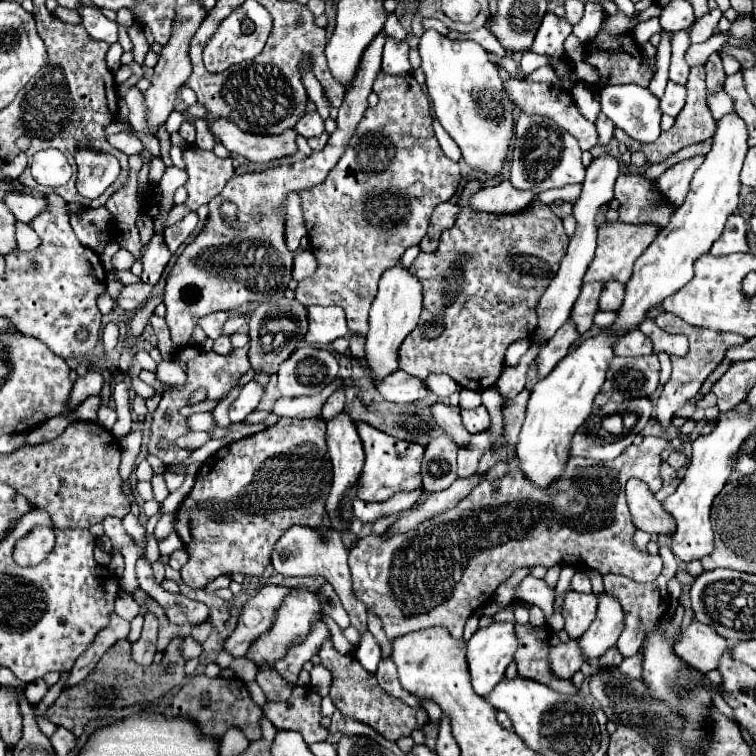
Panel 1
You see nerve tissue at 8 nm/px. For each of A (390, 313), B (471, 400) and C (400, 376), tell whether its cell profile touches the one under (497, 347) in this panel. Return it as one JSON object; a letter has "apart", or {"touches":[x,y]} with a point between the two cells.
{"A":{"touches":[419,314]},"B":{"touches":[472,388]},"C":{"touches":[411,374]}}

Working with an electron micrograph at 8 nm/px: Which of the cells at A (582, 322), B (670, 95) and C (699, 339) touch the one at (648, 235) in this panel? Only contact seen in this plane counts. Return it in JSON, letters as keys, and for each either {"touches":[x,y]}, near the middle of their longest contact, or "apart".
{"A":{"touches":[594,281]},"B":"apart","C":"apart"}

